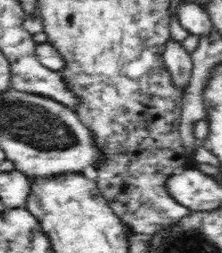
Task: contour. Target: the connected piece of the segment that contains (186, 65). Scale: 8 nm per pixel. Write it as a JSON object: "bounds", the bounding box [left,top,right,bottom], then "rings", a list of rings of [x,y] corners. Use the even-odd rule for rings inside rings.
{"bounds":[163,38,194,90],"rings":[[[171,38],[164,49],[163,60],[165,67],[171,74],[173,85],[182,90],[189,85],[189,77],[194,64],[192,55],[187,53],[181,43],[174,42]]]}

